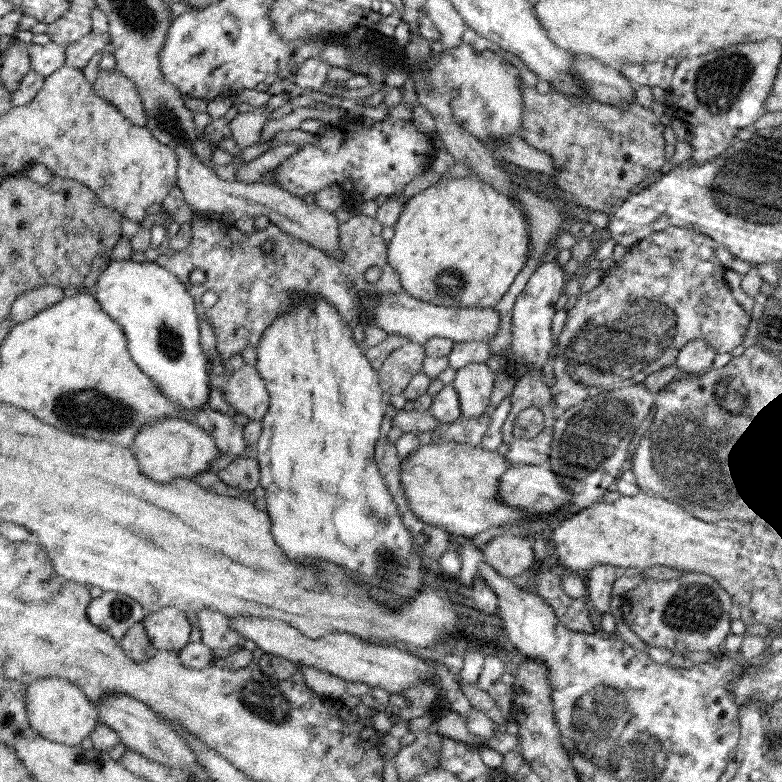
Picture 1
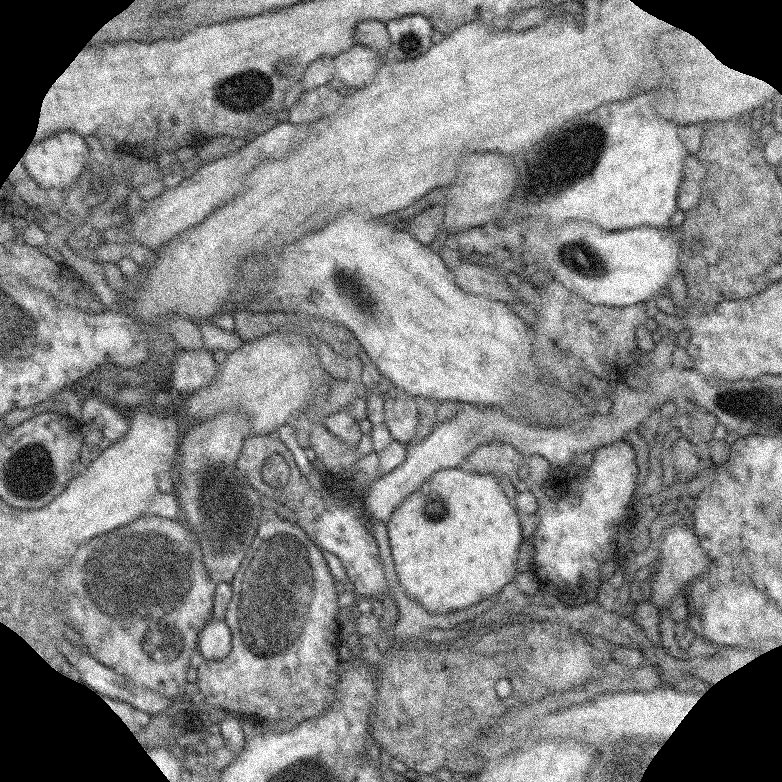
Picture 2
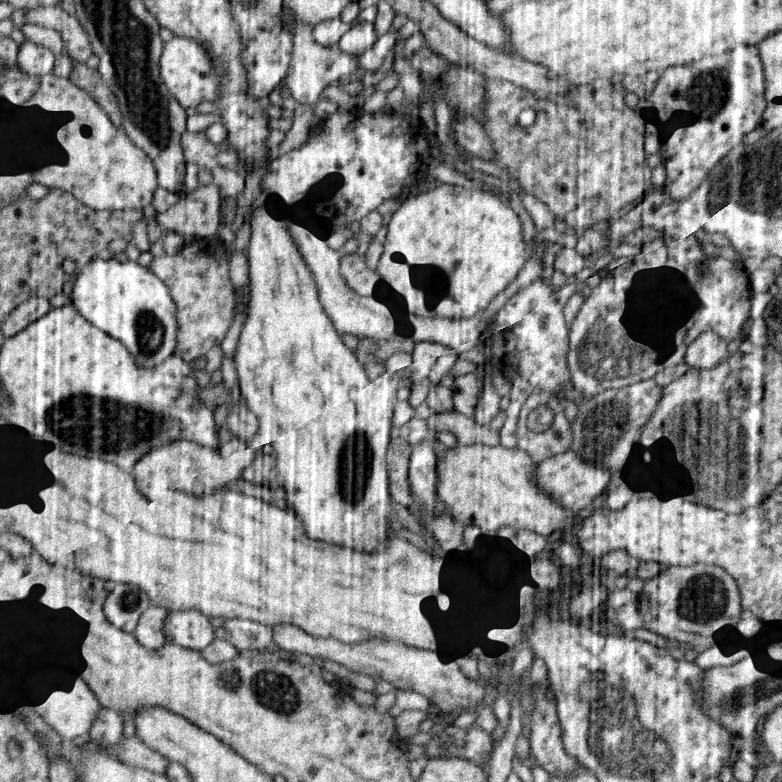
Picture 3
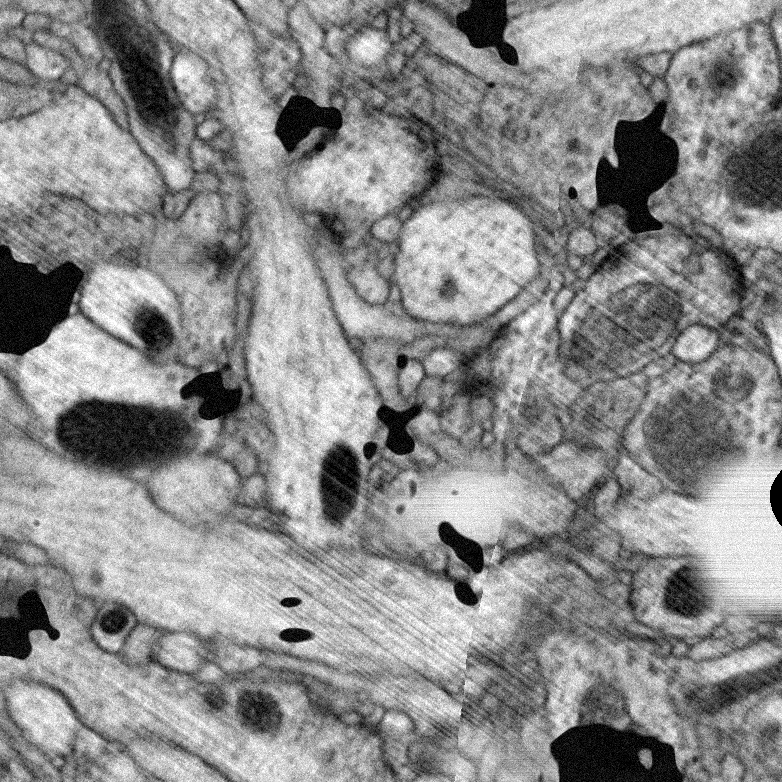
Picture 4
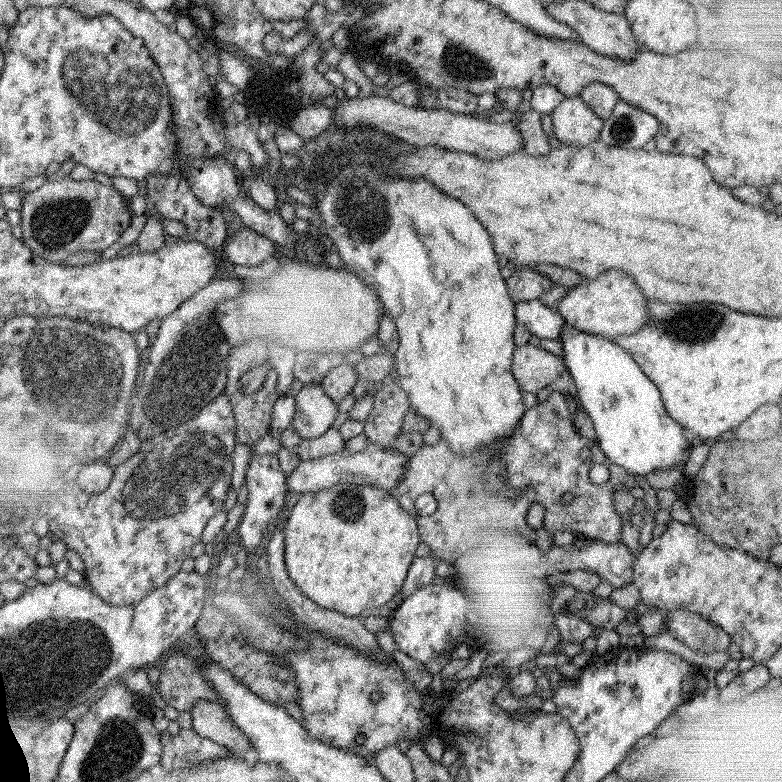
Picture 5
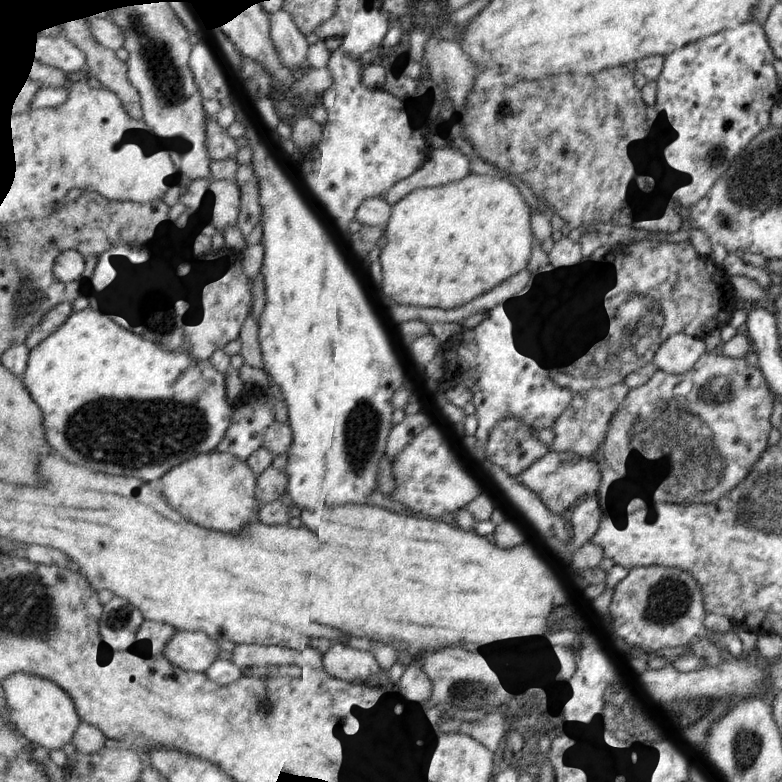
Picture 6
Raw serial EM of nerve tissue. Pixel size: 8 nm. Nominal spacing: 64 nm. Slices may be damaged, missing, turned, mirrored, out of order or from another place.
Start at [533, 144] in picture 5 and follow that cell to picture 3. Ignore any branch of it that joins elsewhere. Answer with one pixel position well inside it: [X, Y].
[249, 637]

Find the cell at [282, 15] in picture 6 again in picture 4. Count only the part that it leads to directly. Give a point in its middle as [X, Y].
[321, 75]

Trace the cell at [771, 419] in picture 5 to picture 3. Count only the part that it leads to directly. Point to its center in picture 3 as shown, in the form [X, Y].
[26, 315]

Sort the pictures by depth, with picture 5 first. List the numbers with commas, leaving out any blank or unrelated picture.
5, 1, 2, 3, 4, 6

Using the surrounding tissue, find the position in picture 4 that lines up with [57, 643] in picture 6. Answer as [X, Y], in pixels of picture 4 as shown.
[53, 645]

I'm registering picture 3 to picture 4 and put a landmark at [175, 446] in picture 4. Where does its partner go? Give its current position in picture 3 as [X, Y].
[164, 439]

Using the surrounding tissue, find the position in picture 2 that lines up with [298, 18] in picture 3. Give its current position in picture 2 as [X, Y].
[728, 583]

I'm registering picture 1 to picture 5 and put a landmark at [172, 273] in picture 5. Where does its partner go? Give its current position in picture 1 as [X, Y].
[588, 543]

